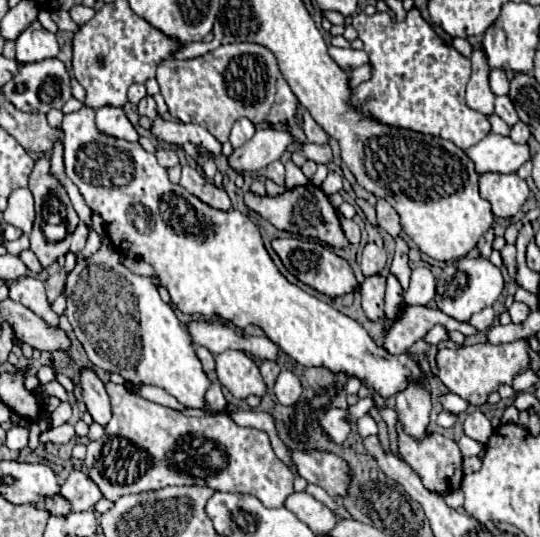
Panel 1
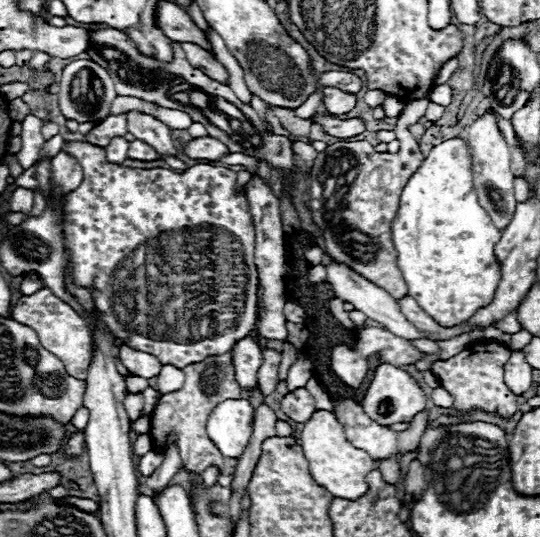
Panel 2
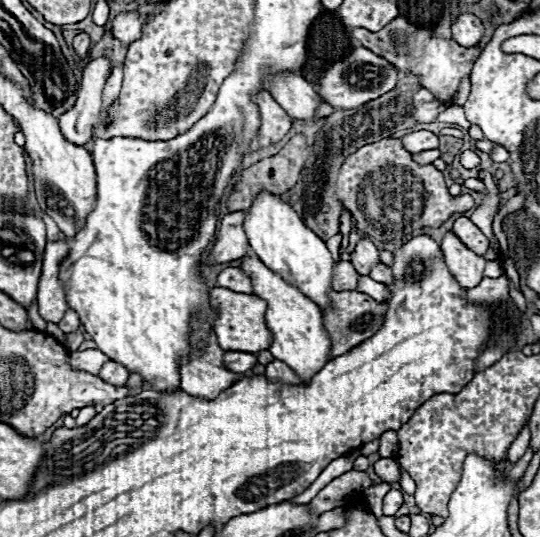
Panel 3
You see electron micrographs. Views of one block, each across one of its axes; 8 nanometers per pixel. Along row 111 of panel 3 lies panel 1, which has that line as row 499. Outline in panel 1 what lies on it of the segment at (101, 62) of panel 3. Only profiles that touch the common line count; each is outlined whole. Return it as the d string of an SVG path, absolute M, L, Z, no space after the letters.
M74 470L66 482L60 488L60 494L70 500L72 510L74 512L82 512L82 510L92 510L96 506L96 502L102 498L100 488L96 488L94 480L80 470Z

